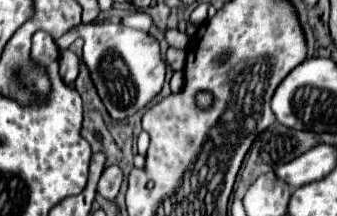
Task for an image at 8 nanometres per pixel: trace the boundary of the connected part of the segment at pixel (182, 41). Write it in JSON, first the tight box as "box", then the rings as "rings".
{"box":[166,30,190,50],"rings":[[[166,30],[166,40],[168,40],[168,44],[170,44],[172,48],[186,50],[190,36],[184,34],[184,32],[180,32],[180,30]]]}

